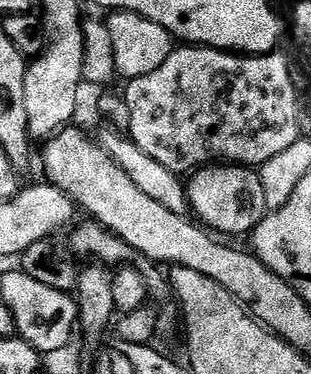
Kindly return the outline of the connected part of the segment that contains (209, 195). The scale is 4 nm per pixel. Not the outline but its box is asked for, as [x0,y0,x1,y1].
[187,162,267,236]

